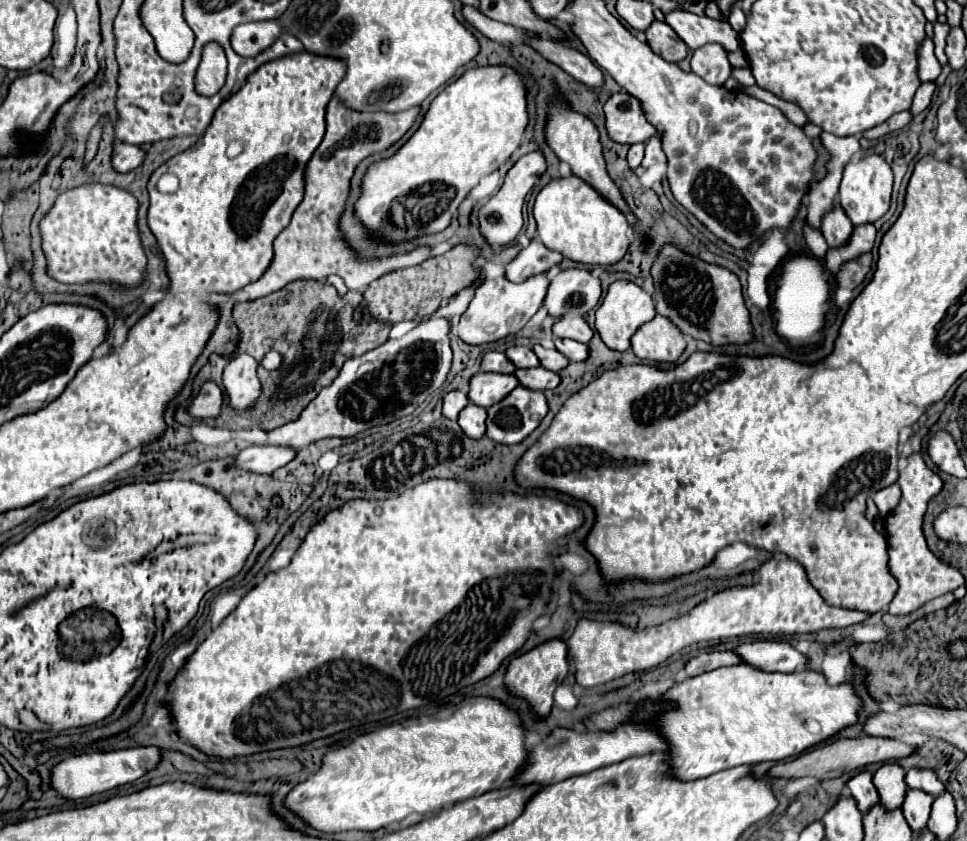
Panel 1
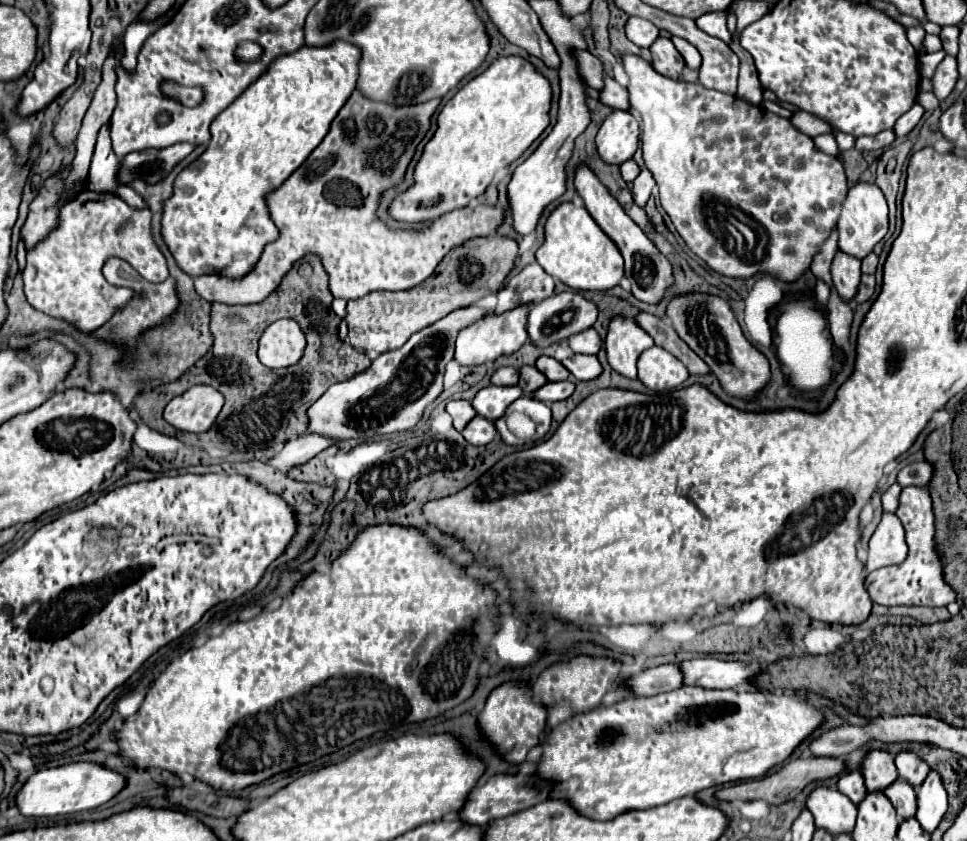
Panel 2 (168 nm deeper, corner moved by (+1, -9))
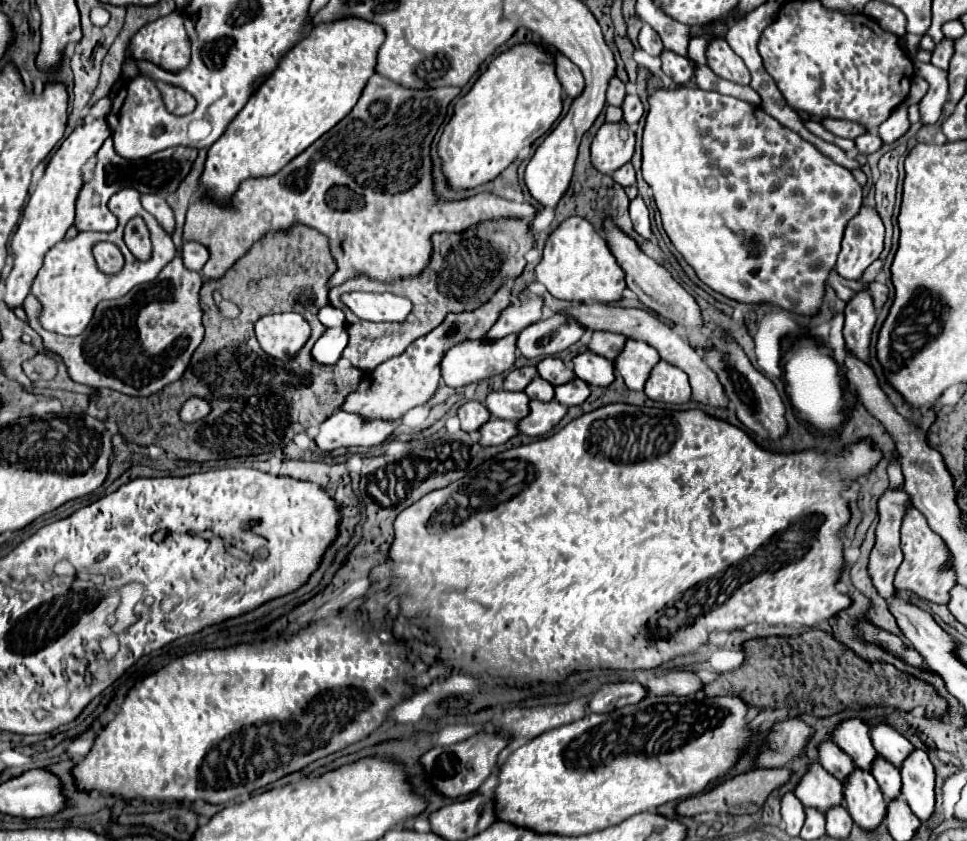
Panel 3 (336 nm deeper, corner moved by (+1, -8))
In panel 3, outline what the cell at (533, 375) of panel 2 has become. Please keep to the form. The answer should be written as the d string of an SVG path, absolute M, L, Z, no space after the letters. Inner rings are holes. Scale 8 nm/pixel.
M539 375L527 385L525 393L529 399L539 399L539 401L551 401L553 399L553 387Z

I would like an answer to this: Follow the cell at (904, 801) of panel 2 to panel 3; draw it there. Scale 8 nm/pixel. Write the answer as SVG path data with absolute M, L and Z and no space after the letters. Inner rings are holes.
M879 757L879 763L875 763L875 771L871 771L871 775L877 779L887 801L893 801L901 795L901 773L897 767L891 767L891 763Z

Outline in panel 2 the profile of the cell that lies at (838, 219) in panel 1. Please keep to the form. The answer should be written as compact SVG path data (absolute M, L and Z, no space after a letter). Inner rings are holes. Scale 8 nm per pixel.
M839 252L831 264L831 274L833 274L833 284L837 294L841 296L843 302L853 306L853 300L859 290L859 280L861 280L861 262L853 256L847 256Z

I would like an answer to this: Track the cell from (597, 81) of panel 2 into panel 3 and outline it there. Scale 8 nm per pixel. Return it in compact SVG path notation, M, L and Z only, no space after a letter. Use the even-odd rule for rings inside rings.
M611 77L609 85L607 85L607 103L609 105L621 105L625 95L625 85L619 81L619 77Z

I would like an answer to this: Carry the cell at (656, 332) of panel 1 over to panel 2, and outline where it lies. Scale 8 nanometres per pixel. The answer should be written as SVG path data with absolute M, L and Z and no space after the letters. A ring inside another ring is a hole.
M659 346L645 350L637 362L637 368L639 380L653 392L675 390L689 378L689 372L681 360Z

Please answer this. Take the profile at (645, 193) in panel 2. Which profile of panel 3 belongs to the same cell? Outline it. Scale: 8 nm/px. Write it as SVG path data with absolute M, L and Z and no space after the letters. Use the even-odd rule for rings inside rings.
M637 195L635 199L631 199L629 215L631 215L631 221L633 221L637 233L641 233L647 239L653 239L651 225L649 225L649 209L647 209L647 205L645 205L645 201L643 201L641 195Z

